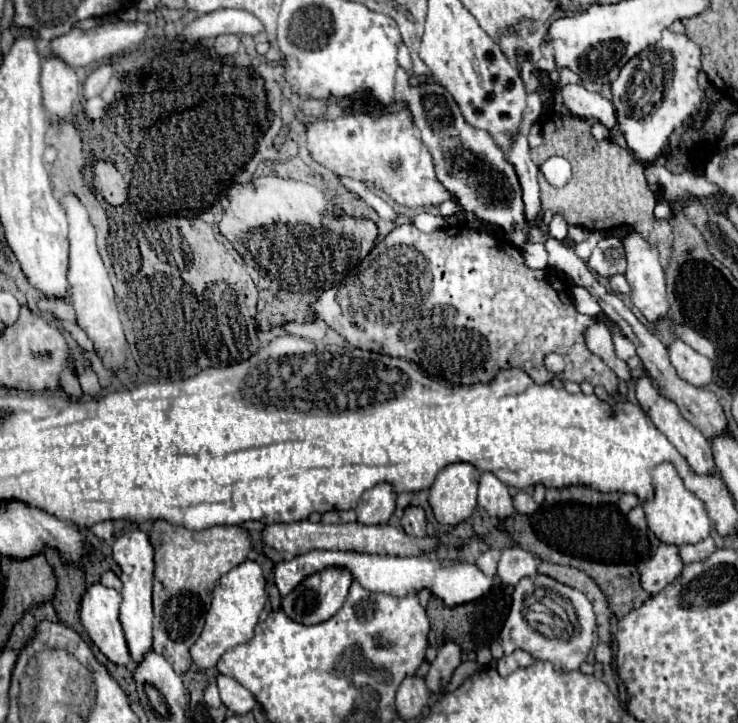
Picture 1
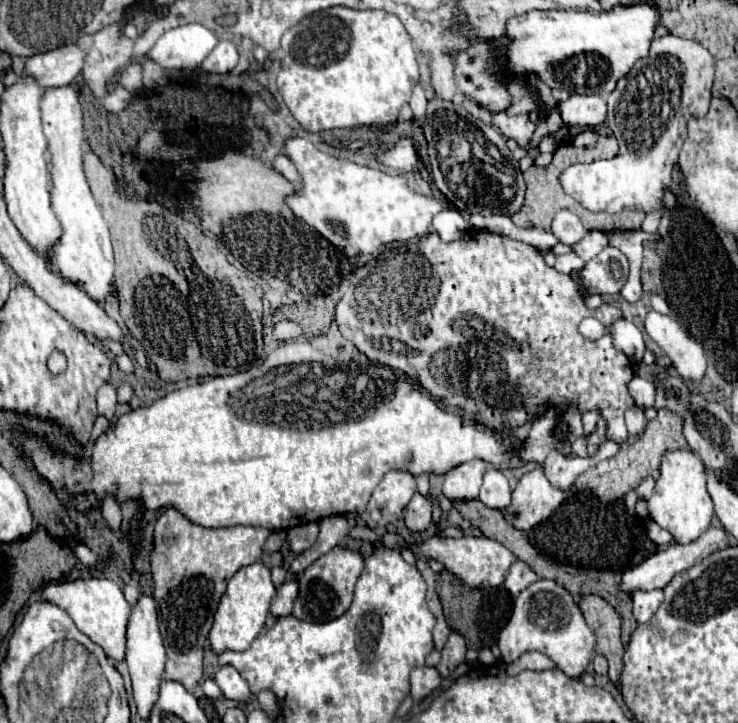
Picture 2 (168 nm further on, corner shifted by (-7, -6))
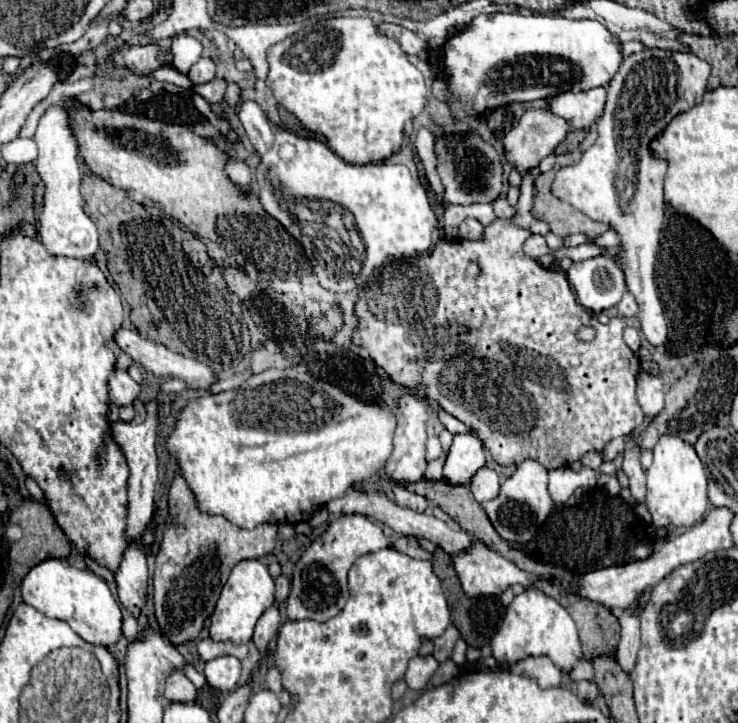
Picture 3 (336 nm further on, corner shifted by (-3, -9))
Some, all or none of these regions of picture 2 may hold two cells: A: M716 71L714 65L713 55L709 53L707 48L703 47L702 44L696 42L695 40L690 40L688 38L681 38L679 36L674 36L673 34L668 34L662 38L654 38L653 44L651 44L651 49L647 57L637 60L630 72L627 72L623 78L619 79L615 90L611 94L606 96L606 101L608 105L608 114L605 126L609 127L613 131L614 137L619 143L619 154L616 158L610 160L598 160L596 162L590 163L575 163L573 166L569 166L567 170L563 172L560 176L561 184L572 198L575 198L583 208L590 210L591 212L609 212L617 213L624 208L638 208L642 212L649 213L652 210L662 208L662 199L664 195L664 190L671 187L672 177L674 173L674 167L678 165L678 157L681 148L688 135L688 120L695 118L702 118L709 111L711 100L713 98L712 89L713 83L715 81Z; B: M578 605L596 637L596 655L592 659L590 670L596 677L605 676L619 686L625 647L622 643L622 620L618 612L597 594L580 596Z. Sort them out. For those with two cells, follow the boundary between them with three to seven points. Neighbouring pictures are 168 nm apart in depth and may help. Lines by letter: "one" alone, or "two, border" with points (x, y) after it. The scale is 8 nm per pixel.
A: one
B: two, border (596, 654), (601, 654), (607, 660), (606, 676)

